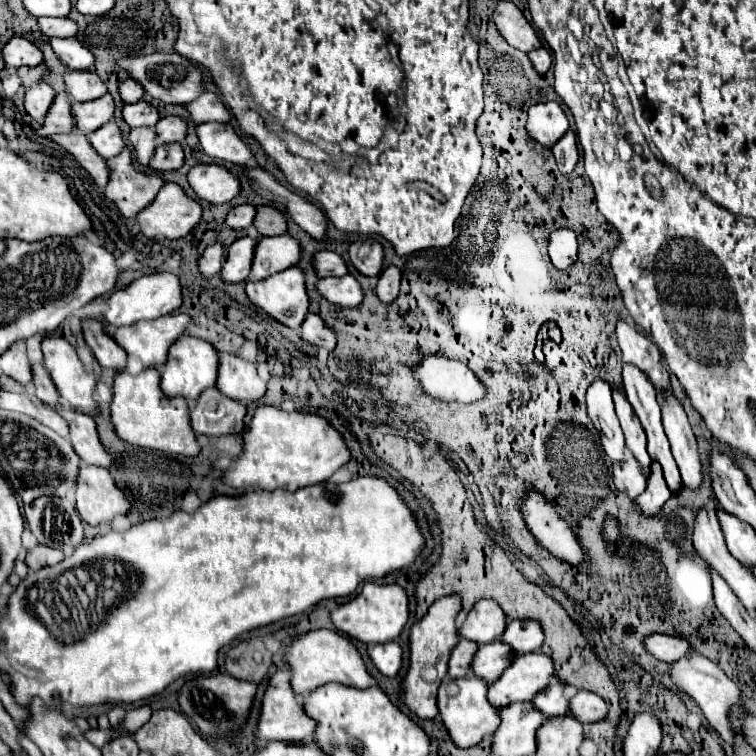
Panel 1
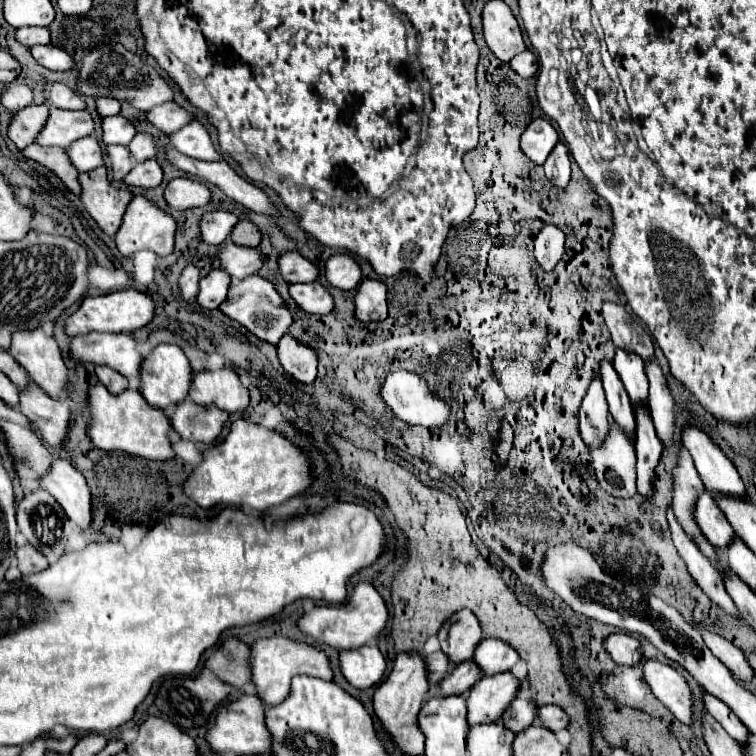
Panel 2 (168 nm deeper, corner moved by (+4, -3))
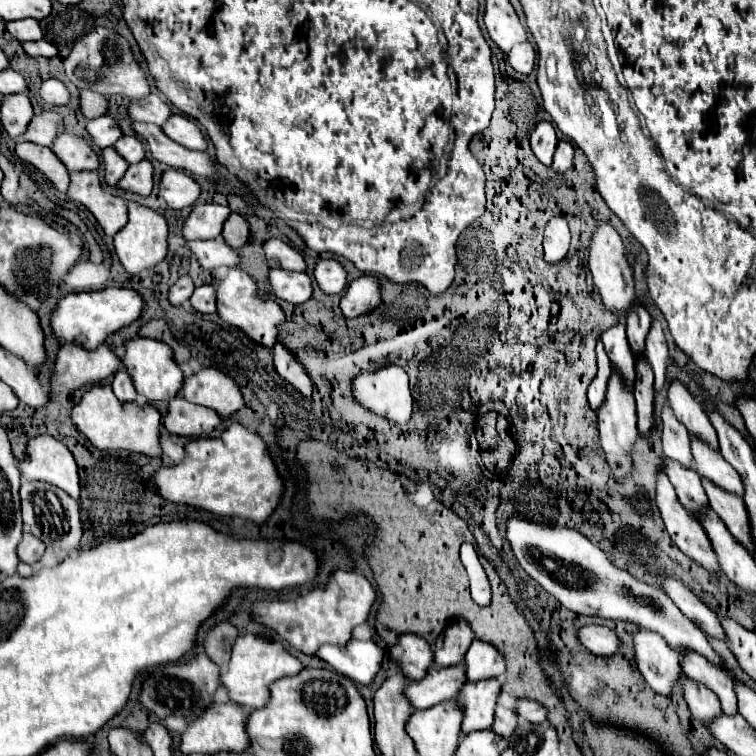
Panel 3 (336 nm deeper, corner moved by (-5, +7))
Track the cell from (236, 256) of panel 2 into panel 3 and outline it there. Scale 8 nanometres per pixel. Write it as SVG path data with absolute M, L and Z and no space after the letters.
M213 238L213 240L197 240L189 242L193 254L197 256L199 264L207 270L213 270L217 266L239 266L239 252L231 248L225 240Z

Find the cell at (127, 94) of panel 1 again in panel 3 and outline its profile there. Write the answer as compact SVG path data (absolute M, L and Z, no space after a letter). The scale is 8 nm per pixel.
M81 90L81 112L85 118L99 118L107 114L109 110L109 100L107 96L93 92L93 90Z

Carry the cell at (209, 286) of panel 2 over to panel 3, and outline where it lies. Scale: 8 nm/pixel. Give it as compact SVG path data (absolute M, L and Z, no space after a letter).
M203 284L195 288L191 296L191 306L201 314L213 314L215 312L215 288L213 284Z

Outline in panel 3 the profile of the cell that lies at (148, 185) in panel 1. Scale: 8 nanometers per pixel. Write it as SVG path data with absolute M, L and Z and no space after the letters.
M71 172L71 186L67 194L71 200L81 202L93 212L107 236L115 236L121 230L121 212L123 224L127 224L125 198L105 192L97 172Z

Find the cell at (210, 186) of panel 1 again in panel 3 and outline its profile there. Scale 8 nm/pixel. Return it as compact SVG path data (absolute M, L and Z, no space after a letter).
M167 170L163 172L159 194L165 198L167 206L173 210L181 210L187 206L193 206L195 200L201 194L199 184L181 170Z

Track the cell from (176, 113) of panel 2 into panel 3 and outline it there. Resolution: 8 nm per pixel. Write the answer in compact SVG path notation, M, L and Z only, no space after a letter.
M149 94L141 100L133 100L129 104L129 114L137 122L151 122L151 124L163 126L171 116L171 110L169 110L169 104L163 102L157 94Z

